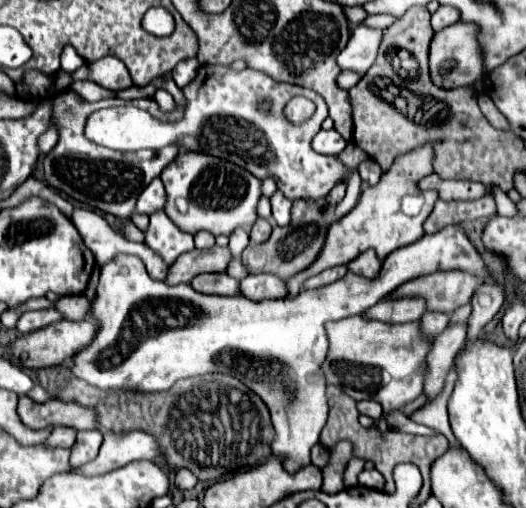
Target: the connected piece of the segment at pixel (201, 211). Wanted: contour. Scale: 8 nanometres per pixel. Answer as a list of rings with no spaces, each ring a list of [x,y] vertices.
[[[180,152],[176,160],[164,168],[160,180],[164,182],[168,196],[164,212],[184,232],[196,234],[206,230],[214,236],[230,236],[234,228],[250,228],[258,218],[256,204],[262,196],[262,180],[232,162],[198,152]]]

